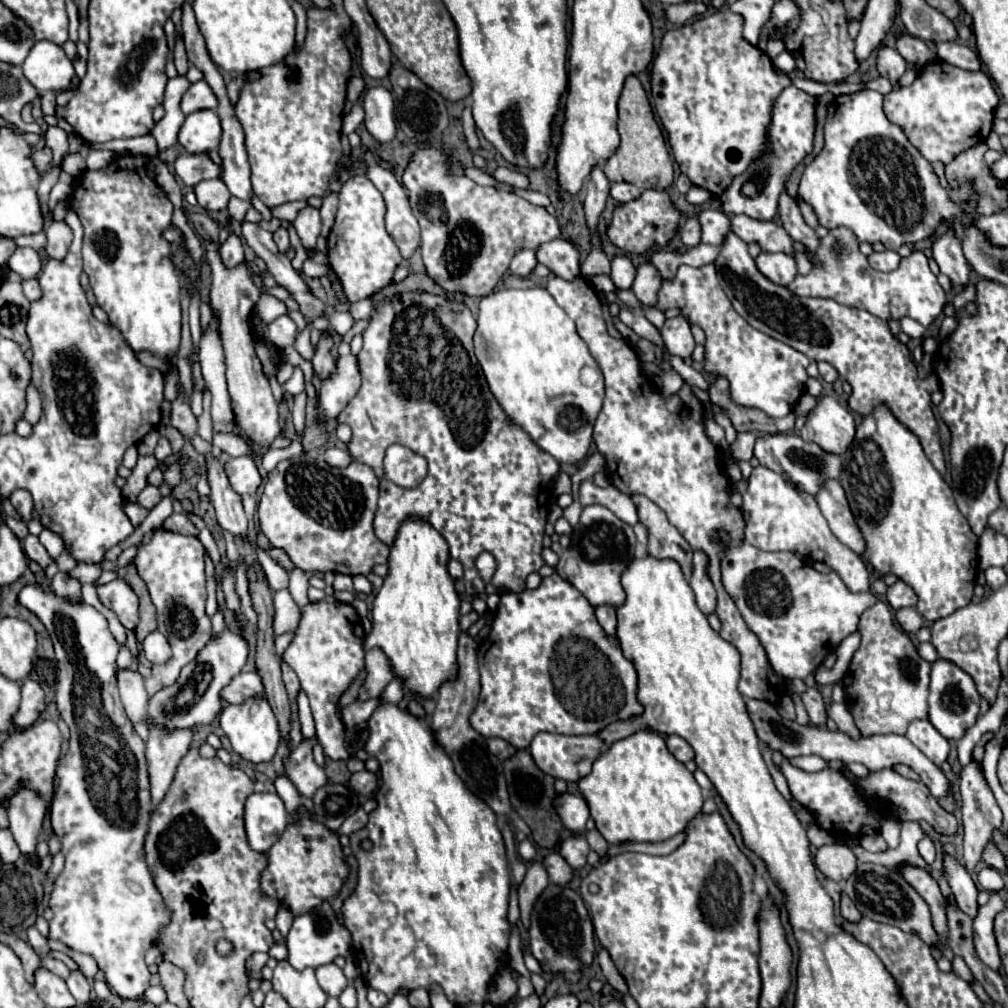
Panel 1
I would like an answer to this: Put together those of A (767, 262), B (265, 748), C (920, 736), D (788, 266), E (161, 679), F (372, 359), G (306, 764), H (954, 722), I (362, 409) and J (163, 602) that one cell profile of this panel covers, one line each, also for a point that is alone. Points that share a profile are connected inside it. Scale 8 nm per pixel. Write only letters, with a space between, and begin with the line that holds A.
A D
B
C
E J
F I
G
H

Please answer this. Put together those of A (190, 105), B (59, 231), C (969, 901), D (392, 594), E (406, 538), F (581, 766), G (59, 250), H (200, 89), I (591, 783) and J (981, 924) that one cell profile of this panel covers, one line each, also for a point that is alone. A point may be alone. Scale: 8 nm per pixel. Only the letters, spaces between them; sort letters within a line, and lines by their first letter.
A H
B G
C
D E
F
I
J

